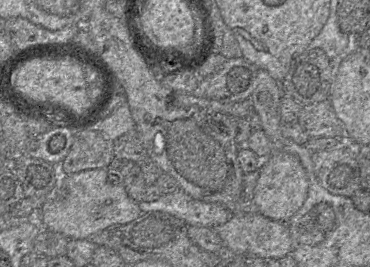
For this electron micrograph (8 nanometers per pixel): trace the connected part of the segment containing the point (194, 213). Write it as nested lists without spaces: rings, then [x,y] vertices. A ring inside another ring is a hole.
[[[182,190],[162,194],[155,201],[138,203],[141,212],[159,211],[183,220],[188,226],[215,227],[233,215],[226,207],[192,198]]]

